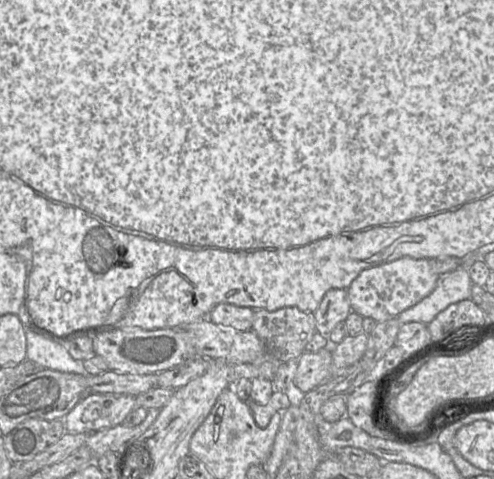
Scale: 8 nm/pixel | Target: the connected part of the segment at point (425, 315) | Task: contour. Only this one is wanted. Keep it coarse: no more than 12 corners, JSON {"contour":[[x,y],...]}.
{"contour":[[467,267],[440,278],[432,292],[394,319],[428,324],[471,298]]}

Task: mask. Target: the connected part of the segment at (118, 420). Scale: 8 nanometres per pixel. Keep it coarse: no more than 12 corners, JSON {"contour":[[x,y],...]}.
{"contour":[[86,395],[63,418],[66,433],[122,424],[132,395]]}

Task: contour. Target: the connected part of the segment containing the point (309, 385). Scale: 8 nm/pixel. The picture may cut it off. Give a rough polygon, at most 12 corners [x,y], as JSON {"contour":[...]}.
{"contour":[[332,346],[301,354],[294,383],[306,393],[332,374]]}

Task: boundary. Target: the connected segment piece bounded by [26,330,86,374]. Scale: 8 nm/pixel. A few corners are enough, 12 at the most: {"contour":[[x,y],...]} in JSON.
{"contour":[[26,330],[26,356],[41,368],[86,374],[64,341]]}

